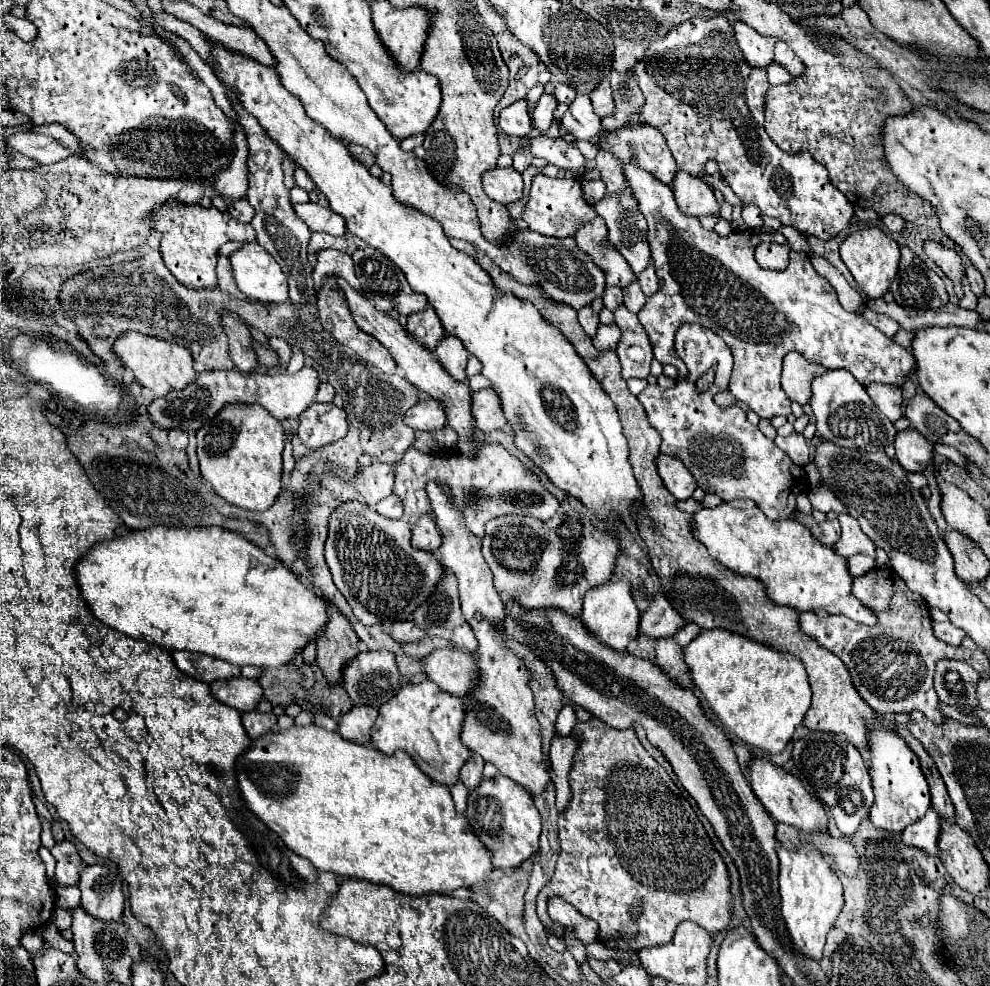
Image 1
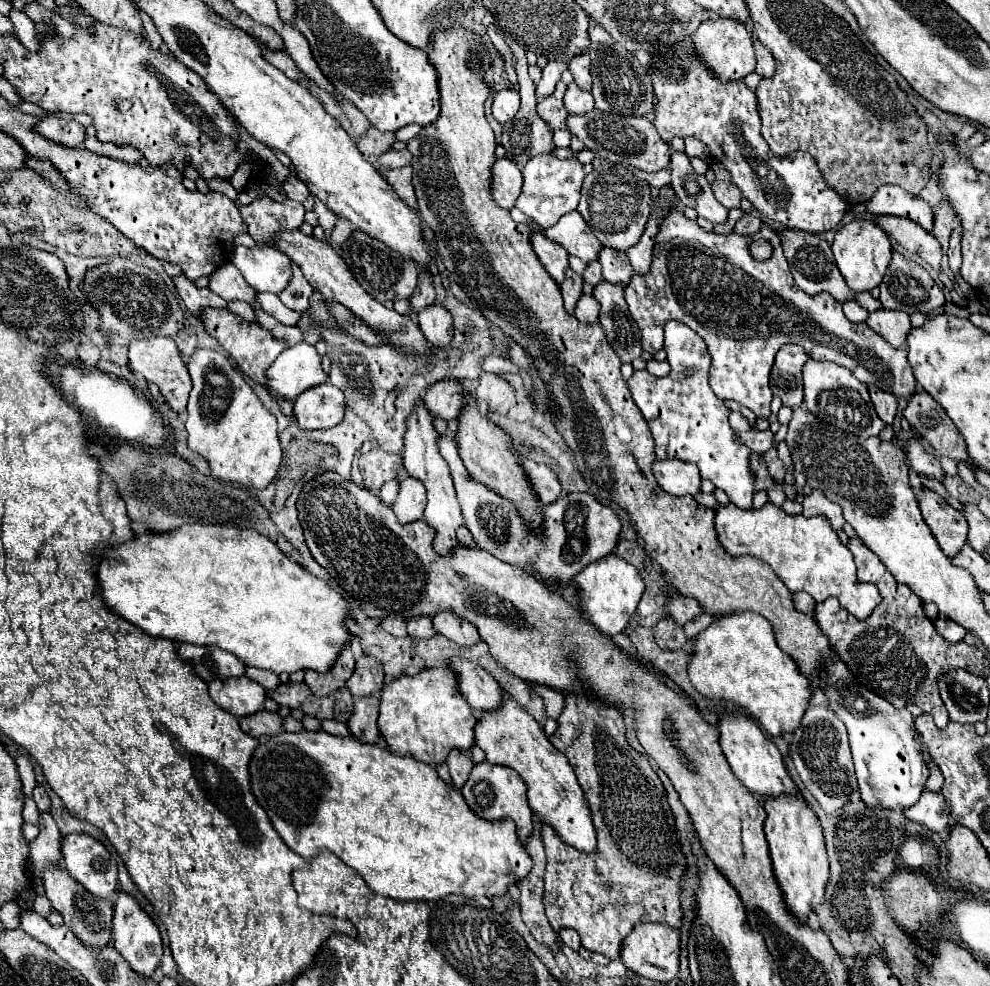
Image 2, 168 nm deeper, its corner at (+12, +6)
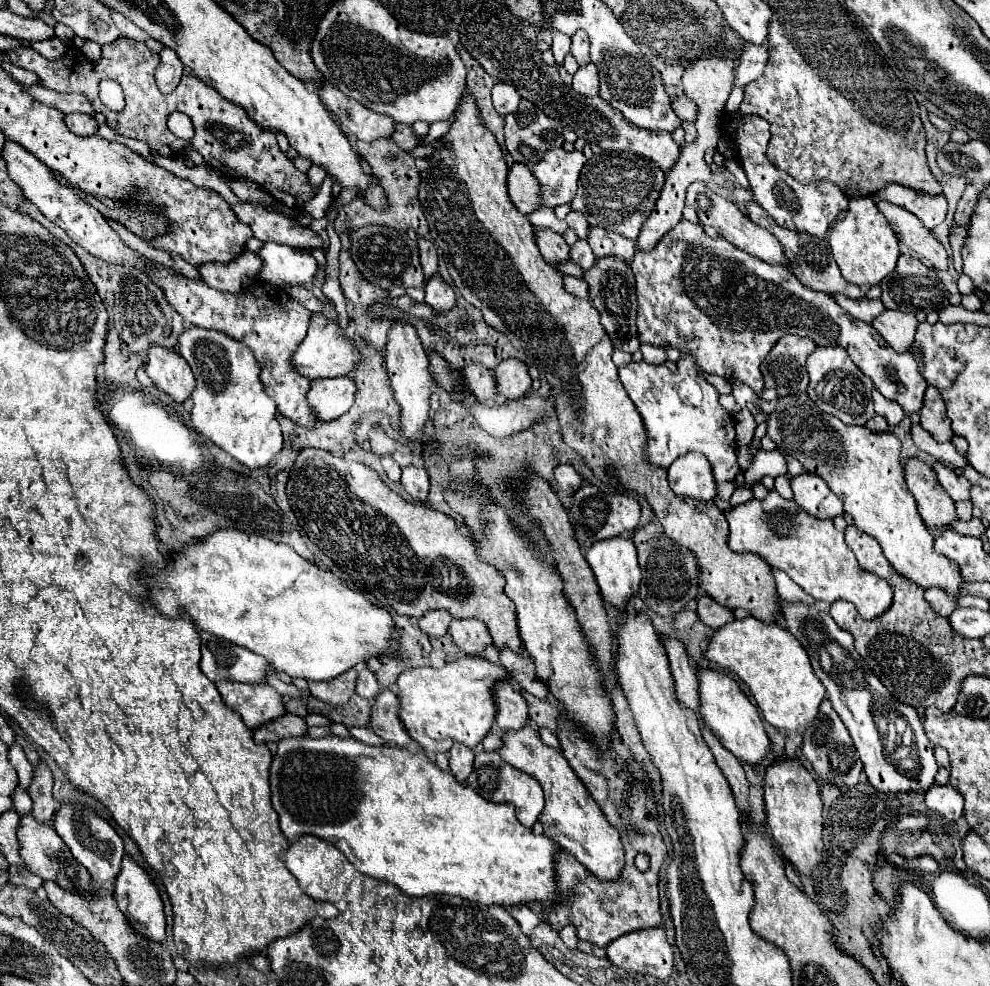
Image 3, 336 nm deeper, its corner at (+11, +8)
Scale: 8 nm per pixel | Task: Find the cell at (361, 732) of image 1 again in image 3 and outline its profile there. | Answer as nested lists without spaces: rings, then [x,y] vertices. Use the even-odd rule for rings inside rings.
[[[380,691],[380,695],[374,699],[374,705],[372,705],[370,729],[376,735],[380,735],[386,743],[406,747],[412,739],[408,739],[408,733],[400,723],[398,711],[400,711],[398,697],[392,691]]]

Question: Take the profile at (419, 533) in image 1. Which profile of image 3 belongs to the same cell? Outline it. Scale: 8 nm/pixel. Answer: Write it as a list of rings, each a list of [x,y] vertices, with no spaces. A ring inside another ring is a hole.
[[[414,463],[410,467],[404,467],[402,469],[402,485],[416,501],[426,501],[430,481],[428,481],[428,473],[422,465]]]

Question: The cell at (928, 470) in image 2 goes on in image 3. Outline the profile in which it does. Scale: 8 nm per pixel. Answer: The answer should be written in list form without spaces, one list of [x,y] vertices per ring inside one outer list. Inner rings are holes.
[[[940,461],[934,463],[934,471],[936,471],[936,475],[938,475],[940,485],[942,485],[942,487],[946,489],[946,493],[952,497],[952,501],[956,501],[956,503],[958,503],[958,501],[970,501],[968,491],[972,489],[972,485],[970,485],[970,481],[968,481],[964,475],[956,475],[950,465],[944,465],[944,463],[940,463]]]

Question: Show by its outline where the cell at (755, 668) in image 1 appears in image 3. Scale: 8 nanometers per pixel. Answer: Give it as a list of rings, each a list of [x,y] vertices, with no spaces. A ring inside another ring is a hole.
[[[754,617],[736,619],[720,627],[706,649],[706,657],[724,669],[734,671],[752,691],[764,719],[782,733],[804,733],[816,721],[818,707],[824,699],[824,685],[814,675],[810,659],[792,637],[778,623],[764,623]]]

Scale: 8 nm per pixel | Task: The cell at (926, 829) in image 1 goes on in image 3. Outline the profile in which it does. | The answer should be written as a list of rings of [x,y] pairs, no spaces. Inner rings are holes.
[[[932,785],[926,791],[926,805],[928,809],[940,813],[942,817],[956,821],[958,817],[962,817],[964,797],[960,795],[960,791],[954,791],[950,785]]]

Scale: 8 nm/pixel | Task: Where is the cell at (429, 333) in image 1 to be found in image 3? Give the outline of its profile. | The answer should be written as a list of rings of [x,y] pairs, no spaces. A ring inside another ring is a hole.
[[[418,237],[418,247],[420,247],[420,263],[424,269],[424,277],[430,279],[438,271],[438,253],[436,247],[430,239]]]

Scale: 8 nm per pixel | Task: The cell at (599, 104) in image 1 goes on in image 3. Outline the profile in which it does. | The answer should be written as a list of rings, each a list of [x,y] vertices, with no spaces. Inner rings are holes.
[[[576,31],[572,35],[572,49],[570,53],[576,57],[578,65],[586,65],[590,61],[590,42],[588,35],[584,35],[584,31]]]

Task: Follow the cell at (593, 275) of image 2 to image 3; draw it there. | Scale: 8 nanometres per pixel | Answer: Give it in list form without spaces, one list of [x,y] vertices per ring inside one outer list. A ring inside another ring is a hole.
[[[578,239],[578,241],[570,247],[570,259],[572,259],[574,263],[578,263],[582,269],[590,269],[590,267],[594,265],[594,261],[596,261],[590,245],[588,245],[586,241],[582,241],[582,239]]]

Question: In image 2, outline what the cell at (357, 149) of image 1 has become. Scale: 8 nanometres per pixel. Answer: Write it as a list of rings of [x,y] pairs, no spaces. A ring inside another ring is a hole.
[[[371,129],[365,133],[365,137],[357,137],[355,143],[357,143],[357,149],[361,151],[361,155],[369,161],[373,161],[375,157],[379,157],[381,153],[385,153],[391,143],[395,141],[393,133],[381,133],[379,129]]]

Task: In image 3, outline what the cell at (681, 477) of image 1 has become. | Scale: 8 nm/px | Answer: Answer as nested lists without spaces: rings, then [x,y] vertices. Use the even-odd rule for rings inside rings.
[[[696,453],[682,455],[668,467],[668,483],[680,497],[710,501],[718,495],[718,485],[716,479],[712,479],[712,467],[708,459]]]

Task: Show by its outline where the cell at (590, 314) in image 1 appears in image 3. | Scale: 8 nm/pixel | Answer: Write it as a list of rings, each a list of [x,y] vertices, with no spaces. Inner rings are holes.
[[[534,229],[534,241],[536,241],[540,253],[544,255],[544,259],[548,263],[552,263],[554,267],[558,265],[558,261],[568,259],[570,247],[566,245],[566,241],[560,233],[554,233],[552,229]]]

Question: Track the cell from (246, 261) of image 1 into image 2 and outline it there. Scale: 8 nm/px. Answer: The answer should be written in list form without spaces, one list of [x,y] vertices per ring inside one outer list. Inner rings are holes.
[[[235,247],[231,263],[257,293],[281,293],[291,277],[291,261],[271,247]]]

